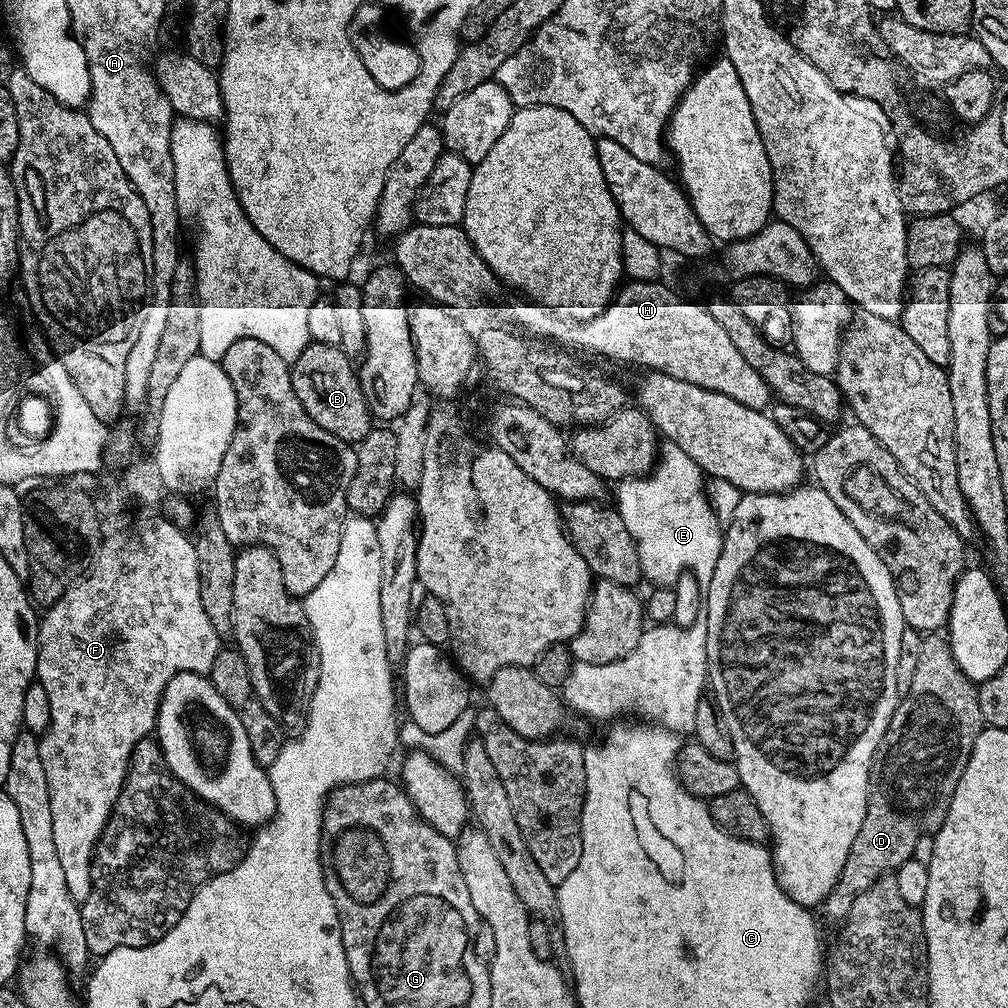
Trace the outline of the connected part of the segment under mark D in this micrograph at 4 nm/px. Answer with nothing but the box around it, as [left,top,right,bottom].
[822,634,985,921]

